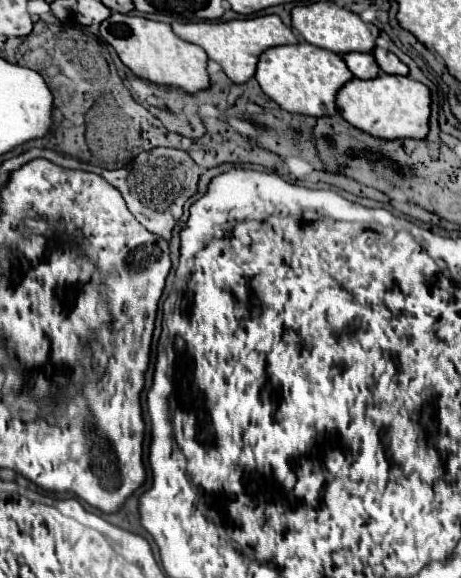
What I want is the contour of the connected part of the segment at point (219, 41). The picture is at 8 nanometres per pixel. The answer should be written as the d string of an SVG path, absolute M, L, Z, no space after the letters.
M256 16L256 18L232 20L232 22L196 22L196 24L174 22L172 30L178 38L204 48L208 52L208 58L218 62L226 72L226 76L236 84L244 84L254 76L258 58L264 50L282 44L298 44L298 38L292 34L288 26L282 24L280 16Z

